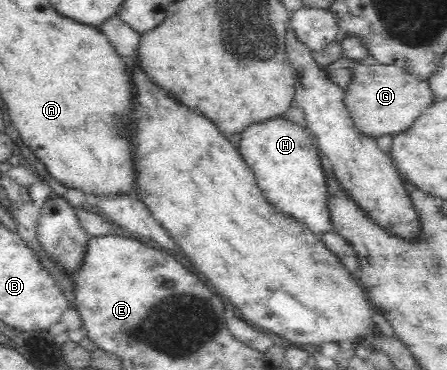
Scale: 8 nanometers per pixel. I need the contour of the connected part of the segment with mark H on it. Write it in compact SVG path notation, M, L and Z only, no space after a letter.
M283 116L254 122L240 132L240 155L254 171L258 187L266 201L298 224L308 227L314 235L333 231L333 219L328 208L328 181L325 160L312 134L305 125L292 123Z

